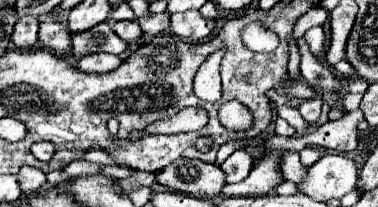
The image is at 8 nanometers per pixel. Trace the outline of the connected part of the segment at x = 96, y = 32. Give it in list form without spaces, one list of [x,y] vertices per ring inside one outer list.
[[[102,22],[94,26],[88,32],[72,34],[72,52],[74,56],[86,56],[92,52],[110,52],[110,54],[122,54],[128,48],[128,42],[122,42],[110,28],[108,22]]]

